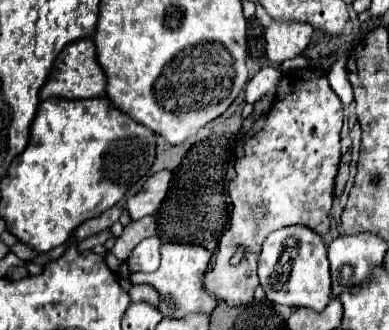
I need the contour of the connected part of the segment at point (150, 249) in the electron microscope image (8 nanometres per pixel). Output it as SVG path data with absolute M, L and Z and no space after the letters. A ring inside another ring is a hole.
M152 236L140 242L136 250L132 252L132 258L128 258L128 266L132 272L156 272L160 264L160 238Z

